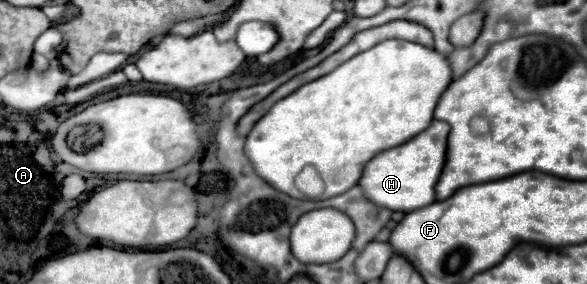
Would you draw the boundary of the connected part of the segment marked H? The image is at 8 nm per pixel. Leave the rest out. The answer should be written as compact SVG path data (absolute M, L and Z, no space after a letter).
M434 120L430 128L414 136L412 140L374 156L366 164L358 184L364 188L364 192L368 192L368 198L374 204L380 204L382 208L388 208L394 212L412 212L416 208L430 206L432 202L436 202L434 188L446 164L448 134L450 134L450 126L442 120Z

